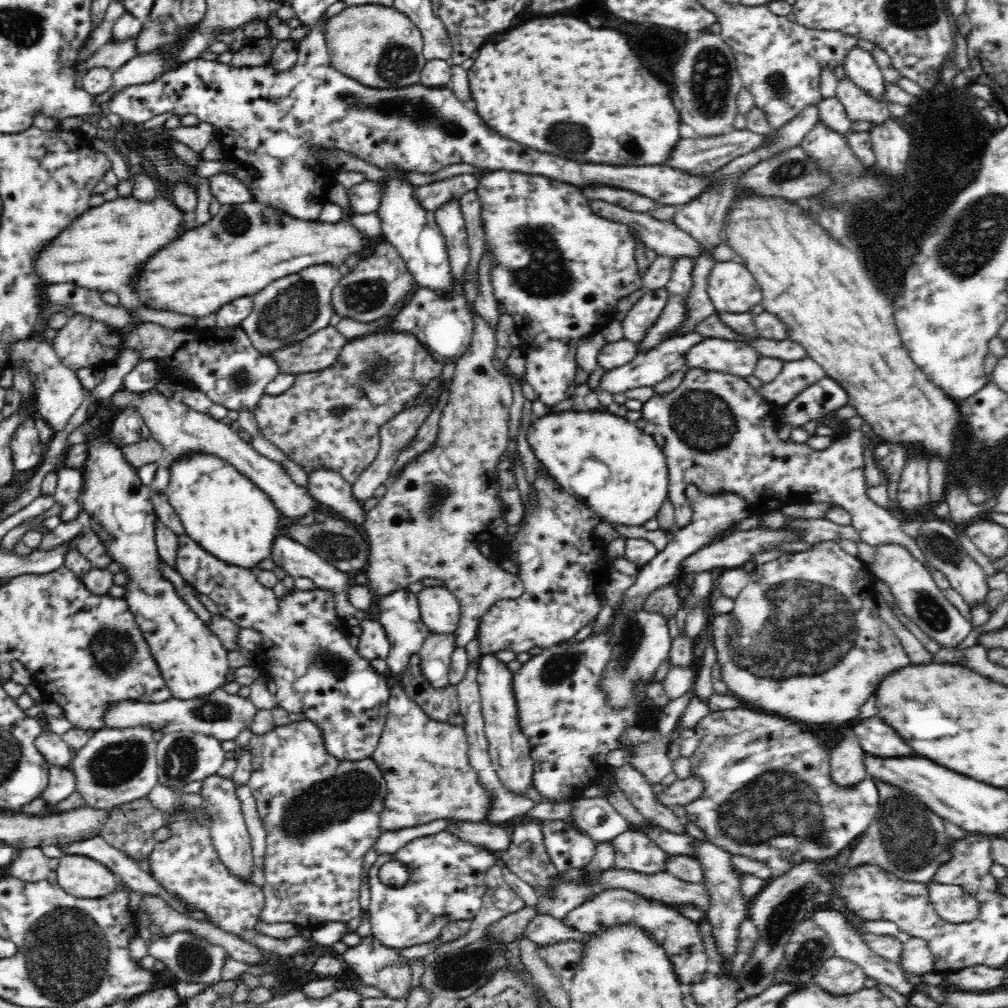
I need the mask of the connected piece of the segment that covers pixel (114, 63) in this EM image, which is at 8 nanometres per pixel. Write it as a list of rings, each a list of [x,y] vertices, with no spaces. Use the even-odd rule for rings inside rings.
[[[134,36],[134,38],[124,40],[124,42],[114,42],[113,38],[111,38],[87,61],[76,62],[76,74],[82,75],[82,70],[94,67],[106,67],[111,71],[119,66],[121,67],[137,55],[135,53],[136,39],[137,36]]]

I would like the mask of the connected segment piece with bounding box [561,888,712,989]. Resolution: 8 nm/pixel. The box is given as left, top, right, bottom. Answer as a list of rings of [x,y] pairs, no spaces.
[[[609,888],[601,891],[590,901],[570,910],[561,921],[578,932],[587,933],[600,932],[616,924],[635,924],[643,928],[664,949],[664,952],[667,952],[674,972],[685,989],[690,984],[698,982],[704,973],[712,969],[708,955],[704,951],[698,921],[684,917],[680,911],[662,902],[645,898],[624,888]]]

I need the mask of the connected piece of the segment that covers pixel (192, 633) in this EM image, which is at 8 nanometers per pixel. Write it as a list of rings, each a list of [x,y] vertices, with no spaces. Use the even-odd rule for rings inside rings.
[[[100,424],[94,428],[94,432],[93,439],[85,442],[88,445],[88,458],[86,458],[86,464],[82,466],[81,472],[82,474],[85,472],[87,475],[82,476],[83,493],[80,501],[90,515],[91,530],[102,539],[102,544],[108,549],[108,555],[112,555],[112,562],[121,564],[122,572],[125,572],[131,580],[127,585],[124,585],[126,587],[124,599],[126,599],[132,615],[136,617],[136,623],[149,645],[151,654],[156,660],[172,697],[179,700],[193,700],[209,696],[217,689],[224,689],[226,682],[228,682],[226,677],[229,671],[227,658],[229,652],[220,643],[220,638],[212,633],[207,624],[202,622],[184,603],[172,583],[158,571],[160,556],[155,543],[155,520],[158,518],[151,501],[153,490],[150,491],[142,484],[138,477],[138,468],[128,464],[121,446],[109,442],[109,438],[107,438],[108,426]]]

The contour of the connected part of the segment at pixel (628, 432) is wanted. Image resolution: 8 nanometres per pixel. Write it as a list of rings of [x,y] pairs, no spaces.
[[[607,410],[548,413],[528,428],[526,436],[537,460],[561,488],[608,522],[643,526],[657,516],[660,506],[669,496],[668,469],[663,449],[652,435],[641,431],[626,417],[615,416]]]

